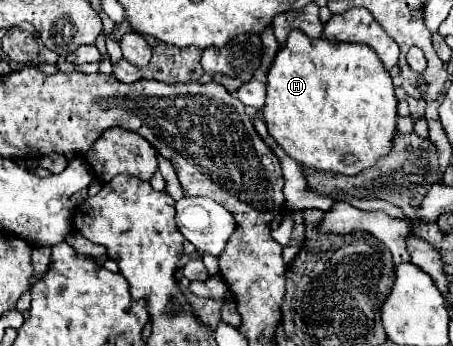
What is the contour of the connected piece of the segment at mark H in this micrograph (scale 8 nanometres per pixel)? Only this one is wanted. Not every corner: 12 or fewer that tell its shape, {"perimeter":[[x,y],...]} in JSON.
{"perimeter":[[293,30],[267,74],[269,134],[355,176],[393,148],[371,46]]}

